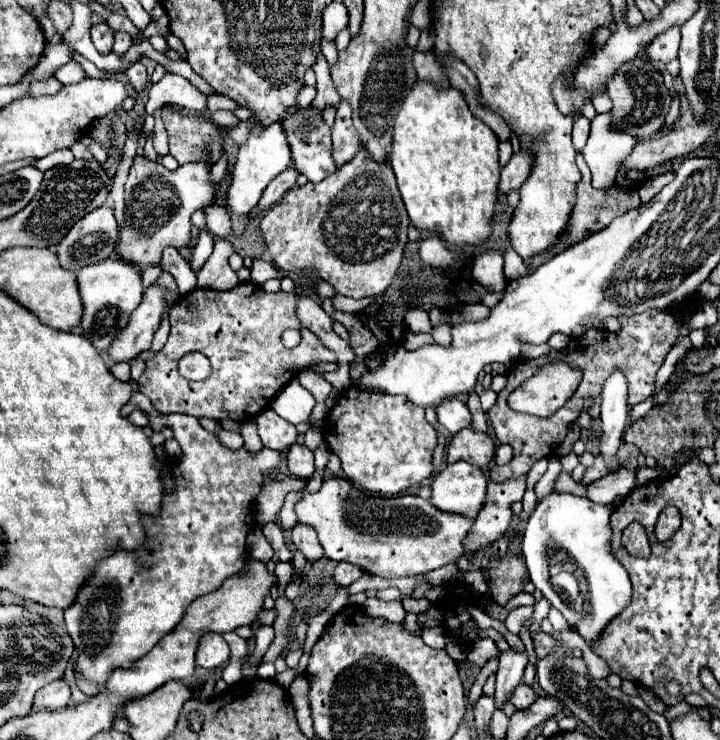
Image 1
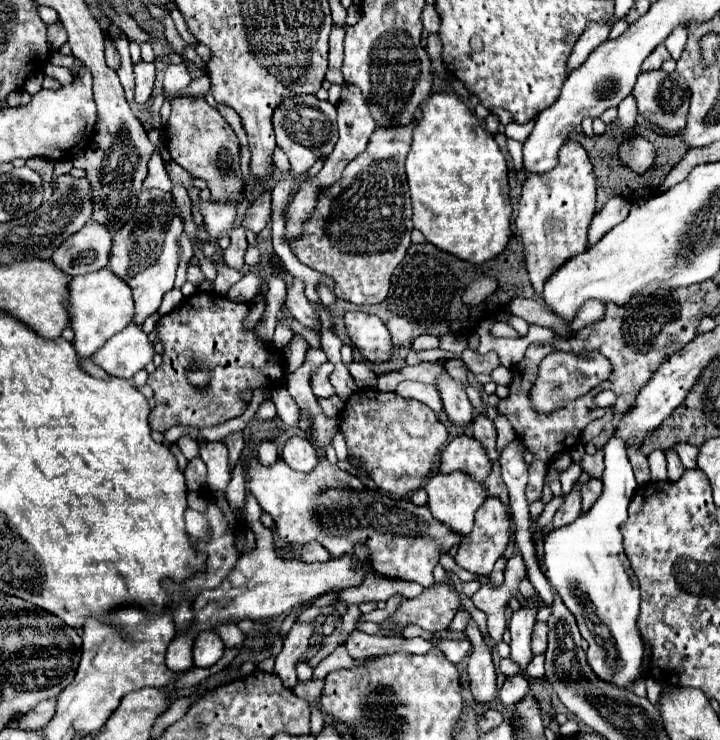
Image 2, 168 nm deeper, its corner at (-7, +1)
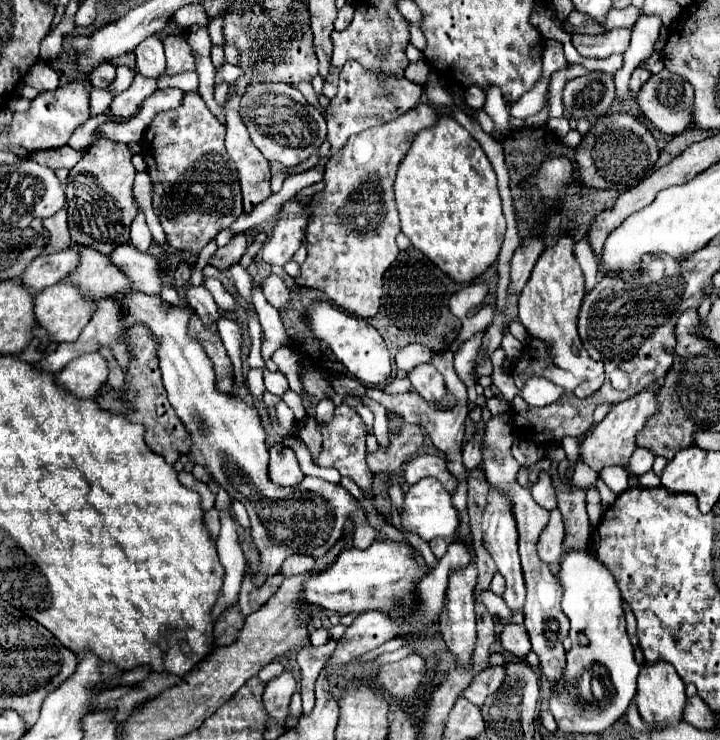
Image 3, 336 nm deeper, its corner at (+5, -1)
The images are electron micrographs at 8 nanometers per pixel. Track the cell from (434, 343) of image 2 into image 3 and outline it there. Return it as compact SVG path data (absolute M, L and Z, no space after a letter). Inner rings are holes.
M408 344L406 348L402 348L398 354L396 354L396 366L404 372L410 372L412 368L416 368L418 364L422 362L430 362L432 358L432 352L430 348L426 348L424 344Z

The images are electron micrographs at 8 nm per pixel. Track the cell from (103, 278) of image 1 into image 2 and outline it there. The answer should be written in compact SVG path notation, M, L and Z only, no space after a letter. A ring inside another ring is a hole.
M102 268L100 272L92 272L88 276L76 276L68 282L68 318L70 328L76 334L76 352L82 358L90 358L104 342L120 332L124 326L130 324L132 312L134 312L134 300L132 290L122 284L120 278L112 276L108 268Z

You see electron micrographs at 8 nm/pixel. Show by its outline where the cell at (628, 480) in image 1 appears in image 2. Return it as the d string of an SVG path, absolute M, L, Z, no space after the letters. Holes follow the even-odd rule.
M590 478L580 486L580 496L582 496L582 512L588 512L588 508L600 498L602 492L602 480Z

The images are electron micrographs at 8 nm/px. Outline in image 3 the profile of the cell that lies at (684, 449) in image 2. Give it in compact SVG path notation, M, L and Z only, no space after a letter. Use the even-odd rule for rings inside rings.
M636 448L632 458L630 458L630 470L638 476L642 476L644 472L648 472L652 468L652 462L654 462L654 454L650 450L644 450L644 448Z

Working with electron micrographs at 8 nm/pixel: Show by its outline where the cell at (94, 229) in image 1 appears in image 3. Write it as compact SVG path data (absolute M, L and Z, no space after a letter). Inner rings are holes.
M74 246L54 252L54 254L42 254L30 262L30 266L24 270L20 280L26 286L40 292L46 286L66 280L68 274L76 268L78 260L80 260L80 250Z

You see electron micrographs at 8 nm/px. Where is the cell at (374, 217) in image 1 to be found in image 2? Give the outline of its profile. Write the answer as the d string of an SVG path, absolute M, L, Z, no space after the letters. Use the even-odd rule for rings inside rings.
M416 120L406 126L376 128L366 150L346 166L342 178L320 192L304 238L290 246L302 264L334 280L336 298L352 304L380 304L388 296L394 268L410 248L412 206L404 160L414 126Z

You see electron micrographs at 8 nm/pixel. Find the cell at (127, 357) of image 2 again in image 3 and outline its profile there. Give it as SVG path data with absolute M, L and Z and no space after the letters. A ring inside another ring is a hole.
M90 352L74 358L60 374L56 374L56 382L66 386L78 398L94 396L100 386L106 384L106 378L108 360L100 352Z

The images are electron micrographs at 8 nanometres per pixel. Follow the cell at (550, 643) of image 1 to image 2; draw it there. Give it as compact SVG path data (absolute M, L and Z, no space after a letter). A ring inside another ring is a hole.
M536 622L534 632L532 632L532 652L534 654L544 654L546 652L546 642L548 642L546 634L548 634L546 622Z

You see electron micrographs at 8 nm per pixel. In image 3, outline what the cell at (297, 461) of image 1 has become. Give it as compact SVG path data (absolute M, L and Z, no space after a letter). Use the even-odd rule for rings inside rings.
M276 444L270 448L268 472L272 482L280 486L296 486L304 478L294 450L284 444Z

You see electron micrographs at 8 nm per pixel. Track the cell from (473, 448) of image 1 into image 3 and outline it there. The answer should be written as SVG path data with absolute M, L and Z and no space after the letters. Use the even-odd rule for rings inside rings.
M426 454L406 462L404 478L408 484L414 484L426 476L440 480L448 492L456 492L456 480L452 480L452 474L448 474L448 462L444 454Z

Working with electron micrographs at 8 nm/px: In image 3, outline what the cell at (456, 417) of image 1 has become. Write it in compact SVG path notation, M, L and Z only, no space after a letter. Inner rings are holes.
M420 364L414 370L408 372L414 390L426 400L426 402L440 402L448 390L444 386L442 374L432 364Z

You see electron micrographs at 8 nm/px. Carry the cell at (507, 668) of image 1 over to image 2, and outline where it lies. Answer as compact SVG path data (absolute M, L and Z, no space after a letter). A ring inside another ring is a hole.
M538 594L526 598L526 602L520 606L520 610L516 610L512 614L510 624L508 624L508 630L512 634L512 642L510 642L512 654L510 654L510 658L516 660L522 668L526 668L530 658L532 658L530 634L532 634L532 626L536 622L536 612L538 612L540 604L544 604L544 602Z

